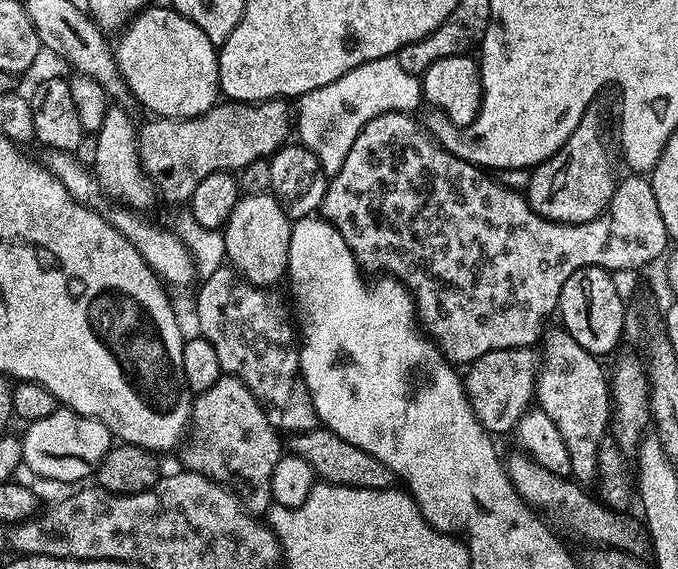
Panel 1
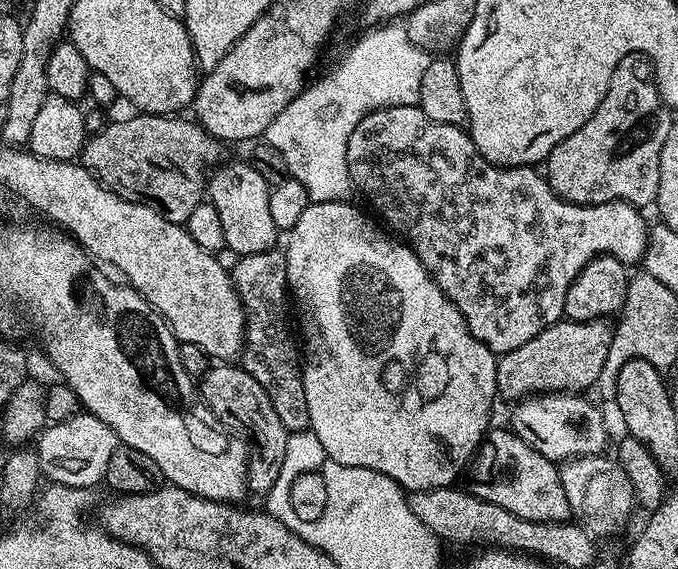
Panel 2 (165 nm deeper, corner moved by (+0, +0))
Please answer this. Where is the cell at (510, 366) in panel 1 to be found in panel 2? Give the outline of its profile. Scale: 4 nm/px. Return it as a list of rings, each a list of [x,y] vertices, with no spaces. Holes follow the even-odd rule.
[[[561,318],[555,324],[549,324],[546,330],[542,330],[530,342],[518,346],[518,350],[510,350],[503,353],[496,361],[496,390],[501,397],[508,402],[524,399],[525,396],[539,396],[542,392],[570,392],[583,393],[584,388],[590,389],[597,383],[602,372],[602,366],[609,353],[613,325],[607,319],[603,320],[570,320]]]

